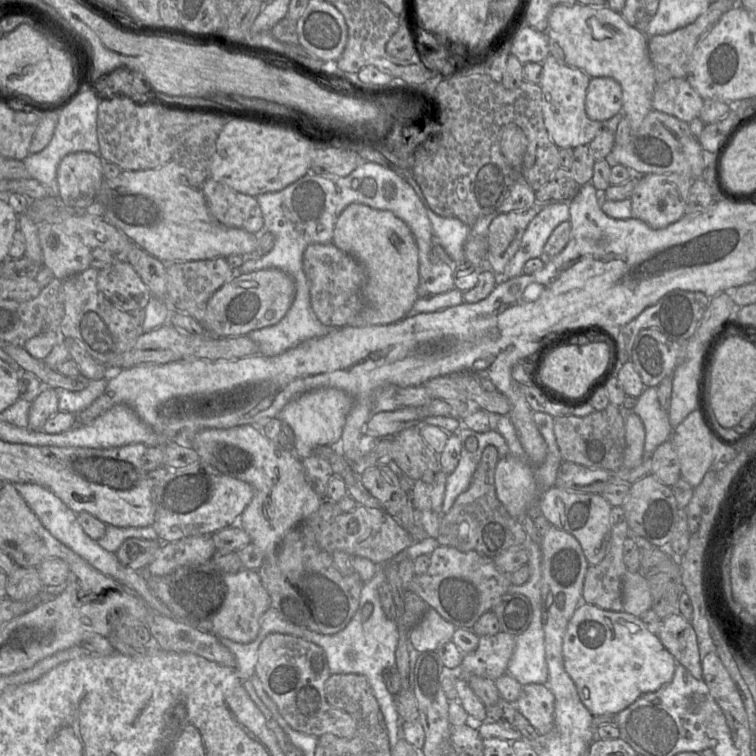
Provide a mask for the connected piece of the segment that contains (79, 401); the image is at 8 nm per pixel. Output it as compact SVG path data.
M92 380L81 391L53 388L58 396L58 412L78 414L89 407L105 390L108 380Z

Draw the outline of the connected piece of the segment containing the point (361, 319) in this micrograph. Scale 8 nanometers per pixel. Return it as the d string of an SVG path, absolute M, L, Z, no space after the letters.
M352 203L336 221L332 244L354 257L366 272L363 307L348 325L385 325L405 318L418 298L419 283L418 247L408 225L390 211Z

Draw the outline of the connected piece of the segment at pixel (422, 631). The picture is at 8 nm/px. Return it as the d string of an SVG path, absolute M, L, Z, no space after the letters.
M429 608L421 622L411 630L410 642L420 653L437 651L444 643L452 641L456 629L453 623Z

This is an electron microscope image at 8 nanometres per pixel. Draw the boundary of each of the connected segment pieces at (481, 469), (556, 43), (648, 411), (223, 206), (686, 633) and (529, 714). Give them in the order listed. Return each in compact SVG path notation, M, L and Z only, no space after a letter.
M489 445L484 449L468 489L457 497L448 514L442 516L435 538L440 546L453 547L461 552L474 551L494 558L528 539L521 522L508 513L496 495L494 474L499 460L499 453L494 446Z
M575 3L553 6L547 25L549 55L563 64L592 77L611 77L622 88L623 112L630 127L636 130L652 110L656 88L654 68L649 56L649 38L631 26L621 15L607 6L593 7Z
M645 387L632 411L644 425L645 456L651 455L659 445L670 440L673 432L668 413L659 403L657 387Z
M210 176L201 186L210 214L220 224L257 234L264 227L255 197L239 193Z
M681 614L663 619L657 635L676 662L683 665L698 680L703 680L696 633L690 621Z
M526 684L515 703L516 709L541 734L547 734L554 728L553 693L545 684Z

